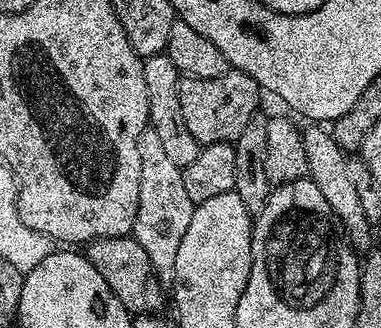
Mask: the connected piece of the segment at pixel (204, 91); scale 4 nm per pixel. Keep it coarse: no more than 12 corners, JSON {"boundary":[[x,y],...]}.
{"boundary":[[249,74],[178,78],[183,125],[233,143],[263,95]]}

